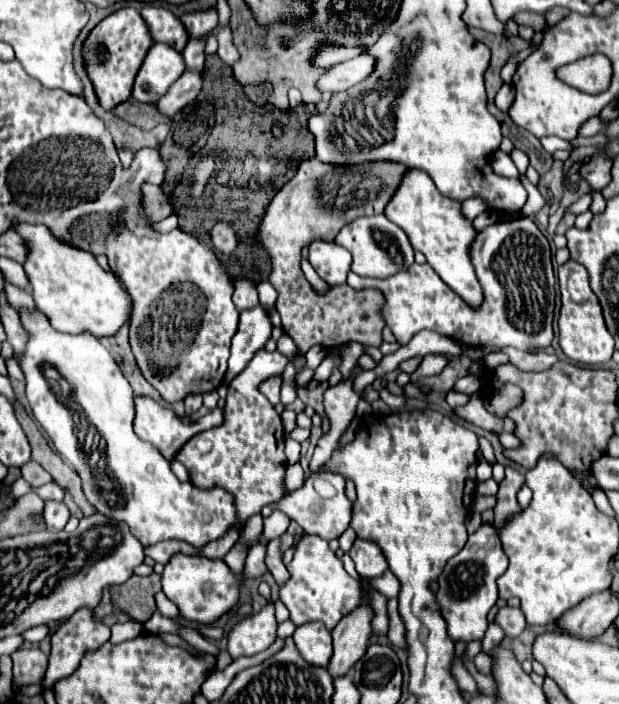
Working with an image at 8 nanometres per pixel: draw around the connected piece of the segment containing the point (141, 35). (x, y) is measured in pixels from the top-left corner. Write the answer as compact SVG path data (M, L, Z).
M125 7L111 13L89 33L89 37L83 43L83 65L85 65L87 77L95 87L99 105L103 109L107 111L115 109L119 103L131 97L133 79L151 45L153 45L153 39L149 35L149 29L143 17L139 15L139 11L133 7Z

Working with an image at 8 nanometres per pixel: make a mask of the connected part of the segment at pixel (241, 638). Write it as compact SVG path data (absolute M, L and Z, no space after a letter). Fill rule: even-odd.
M273 605L263 607L259 613L241 619L231 633L227 635L227 651L233 659L241 655L255 655L259 651L265 651L275 641L277 621L275 621L275 609Z

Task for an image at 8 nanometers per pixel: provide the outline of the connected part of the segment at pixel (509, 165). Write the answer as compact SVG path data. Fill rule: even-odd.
M497 150L491 159L491 166L493 165L493 171L503 177L513 176L514 178L521 177L515 164L511 161L508 154ZM494 158L494 159L493 159Z

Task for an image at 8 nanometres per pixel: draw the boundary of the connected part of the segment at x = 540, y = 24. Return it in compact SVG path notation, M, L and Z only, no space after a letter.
M517 13L513 15L513 19L517 25L527 25L535 31L541 31L545 27L545 15L539 15L539 13Z

